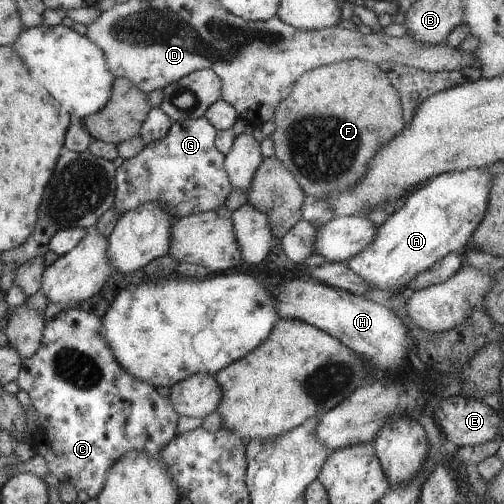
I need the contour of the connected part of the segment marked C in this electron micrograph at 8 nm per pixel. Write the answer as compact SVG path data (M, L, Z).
M80 309L61 310L45 324L42 346L30 358L22 360L22 368L15 380L30 397L30 404L38 417L31 442L35 454L46 460L49 472L58 477L59 485L68 482L78 492L84 490L90 498L98 496L108 468L126 452L161 452L177 434L176 424L180 418L169 398L161 396L152 384L130 376L121 363L116 362L102 332L100 317Z

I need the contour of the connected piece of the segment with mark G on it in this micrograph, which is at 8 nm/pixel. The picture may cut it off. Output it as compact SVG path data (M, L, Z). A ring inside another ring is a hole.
M202 116L197 119L188 119L183 123L173 123L168 134L162 140L147 144L134 158L124 159L122 165L115 170L115 201L114 210L120 215L128 210L134 210L142 204L156 202L160 204L172 219L191 214L224 207L226 198L233 190L224 168L225 156L215 145L217 130Z

